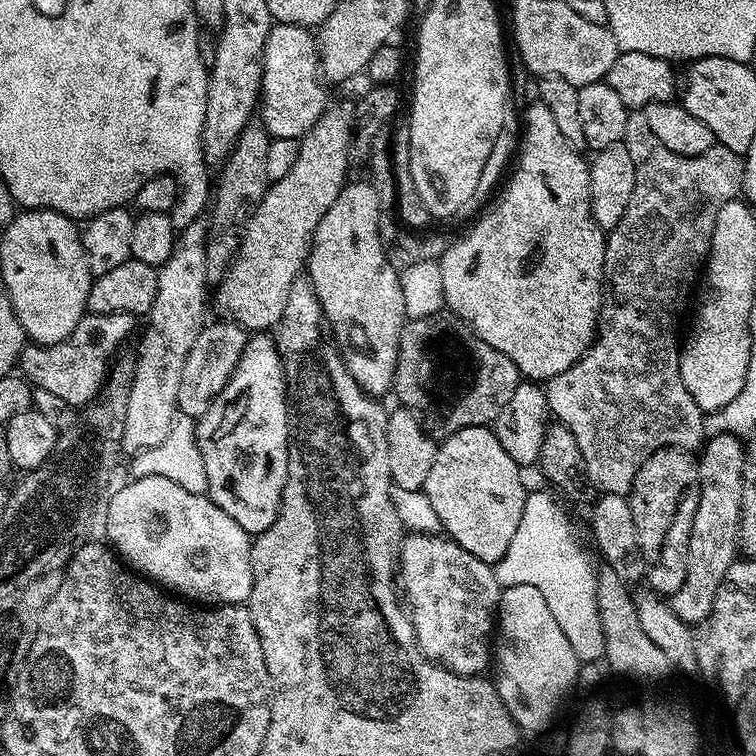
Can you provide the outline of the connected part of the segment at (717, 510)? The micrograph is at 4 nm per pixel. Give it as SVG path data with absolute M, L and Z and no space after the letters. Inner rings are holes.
M720 434L709 437L699 449L700 461L700 497L698 510L694 514L694 526L690 530L690 546L686 562L686 582L677 592L671 593L670 603L674 614L682 618L689 626L698 626L703 622L714 606L714 598L718 594L718 586L726 578L726 570L738 559L738 525L740 523L740 479L744 473L744 449L741 437Z

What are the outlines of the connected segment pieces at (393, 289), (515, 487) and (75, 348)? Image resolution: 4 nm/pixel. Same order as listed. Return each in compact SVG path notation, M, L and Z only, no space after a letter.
M354 180L345 183L338 198L334 198L334 206L326 210L322 222L318 222L318 230L314 230L312 247L308 250L306 279L314 286L320 309L324 311L325 323L333 341L339 346L348 369L354 374L354 380L362 386L365 393L380 398L383 397L382 394L391 391L401 330L408 317L400 285L401 273L388 261L378 230L382 215L380 196L374 185L367 184L364 180Z
M470 426L443 437L437 443L434 466L430 466L430 475L422 490L426 498L430 498L430 506L434 506L434 514L438 514L441 529L448 539L462 546L462 550L470 550L474 558L482 558L482 562L494 566L506 554L518 530L518 522L522 522L522 506L526 506L529 489L524 488L520 472L521 465L516 464L506 450L502 450L502 442L498 442L491 427Z
M88 312L62 342L25 343L20 355L19 371L29 384L42 390L50 390L50 394L62 398L62 402L73 406L91 404L100 395L114 357L125 347L124 339L135 330L136 324L137 317L130 314Z

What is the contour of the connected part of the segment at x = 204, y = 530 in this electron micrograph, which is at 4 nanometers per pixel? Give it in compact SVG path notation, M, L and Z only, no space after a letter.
M137 476L129 481L129 484L122 485L113 496L107 497L107 543L141 577L147 578L165 589L175 590L177 593L185 592L185 594L180 594L187 597L189 601L199 602L204 606L244 604L250 598L252 589L252 567L250 566L252 540L250 534L246 530L242 530L242 526L238 526L238 522L234 522L234 518L230 518L230 514L218 510L216 503L209 500L207 495L182 490L182 486L170 482L170 478Z

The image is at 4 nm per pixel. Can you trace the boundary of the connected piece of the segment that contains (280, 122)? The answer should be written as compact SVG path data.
M273 23L266 38L258 105L258 116L268 127L268 135L295 140L305 136L310 126L318 122L324 109L329 107L330 99L328 100L323 87L325 88L325 85L320 75L320 58L316 54L315 35L302 26Z

